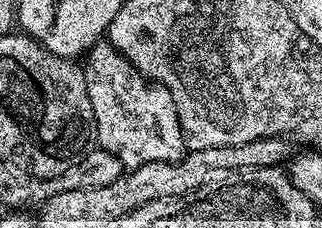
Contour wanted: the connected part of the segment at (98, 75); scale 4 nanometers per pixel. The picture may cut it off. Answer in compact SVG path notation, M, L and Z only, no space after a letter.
M99 40L84 58L88 100L92 100L96 142L122 162L123 167L133 168L149 162L181 162L188 153L186 137L182 135L182 125L176 112L176 104L169 90L161 84L149 86L147 79L139 74L136 67L109 41Z

